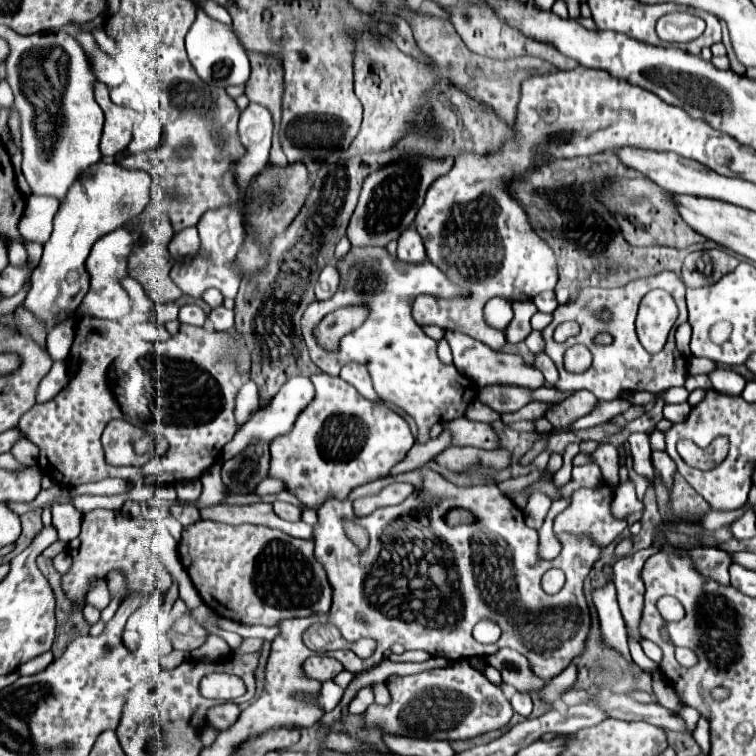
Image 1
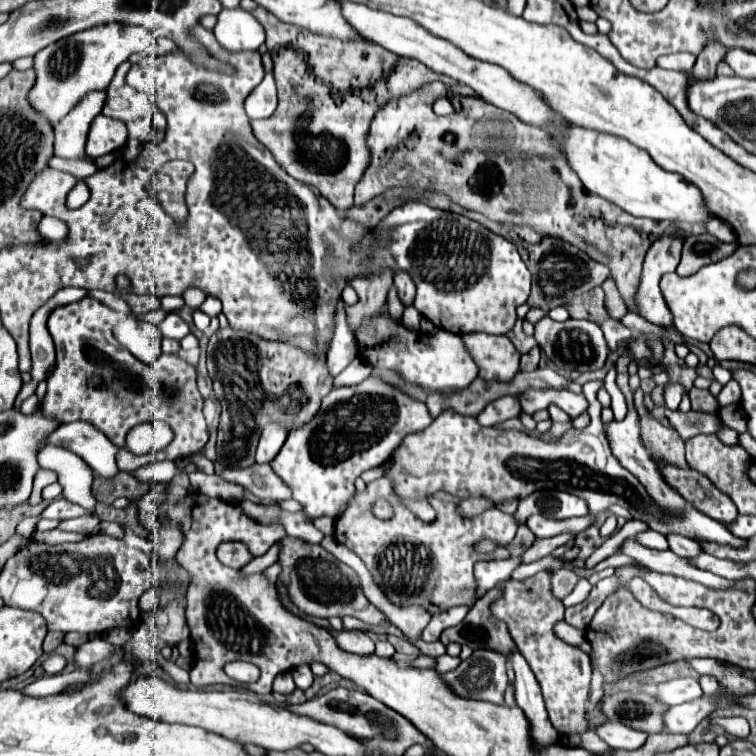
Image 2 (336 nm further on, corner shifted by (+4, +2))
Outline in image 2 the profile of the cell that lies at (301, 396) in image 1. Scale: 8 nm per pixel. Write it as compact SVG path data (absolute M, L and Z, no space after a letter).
M279 421L267 423L267 427L263 429L263 435L259 439L257 463L269 463L279 453L285 439L287 439L287 427L283 423L279 423Z

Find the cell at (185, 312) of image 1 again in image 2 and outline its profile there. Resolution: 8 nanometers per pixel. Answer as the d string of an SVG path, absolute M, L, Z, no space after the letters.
M169 313L161 325L159 325L163 337L169 337L169 339L183 339L185 335L189 335L189 325L177 315L177 313Z

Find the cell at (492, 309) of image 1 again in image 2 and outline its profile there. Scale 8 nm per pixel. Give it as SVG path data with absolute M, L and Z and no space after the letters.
M470 333L461 337L479 367L479 377L509 381L519 371L521 355L507 345L506 335Z

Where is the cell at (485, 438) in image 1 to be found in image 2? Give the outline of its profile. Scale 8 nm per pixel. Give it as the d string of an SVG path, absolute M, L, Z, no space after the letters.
M589 381L583 385L583 395L589 403L587 413L590 424L585 429L567 431L565 437L557 441L543 441L515 429L503 431L483 427L475 417L465 417L453 409L445 409L427 429L407 435L407 439L391 455L391 469L387 475L395 483L395 491L401 499L423 499L425 495L447 491L459 499L485 495L497 503L511 497L527 497L537 489L561 489L583 497L589 511L595 515L607 511L611 503L619 503L633 515L633 519L647 523L649 529L657 533L679 533L699 543L707 541L731 545L735 549L745 547L745 539L731 535L727 525L703 515L695 507L687 505L681 513L673 513L647 497L647 491L639 479L623 469L611 455L601 421L602 406L597 399L601 385L603 381Z

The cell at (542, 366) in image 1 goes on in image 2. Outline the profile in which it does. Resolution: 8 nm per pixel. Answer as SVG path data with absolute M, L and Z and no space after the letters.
M543 317L539 323L535 323L535 341L539 347L545 351L545 355L565 371L595 371L601 369L609 357L609 347L603 337L603 331L597 323L593 321L577 321L577 319L567 319L563 323L557 323L549 317Z

